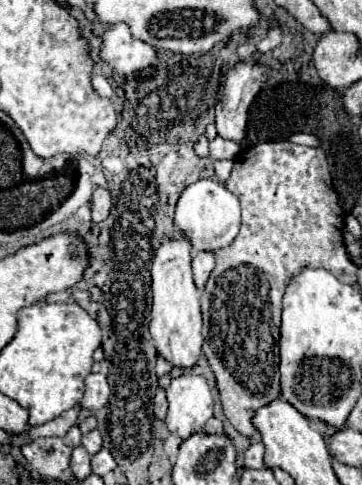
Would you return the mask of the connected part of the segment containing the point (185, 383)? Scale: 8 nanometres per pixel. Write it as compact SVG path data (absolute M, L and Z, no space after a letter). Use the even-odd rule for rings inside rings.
M185 373L173 379L167 387L167 401L167 429L181 439L203 431L207 419L213 417L213 397L203 375Z

